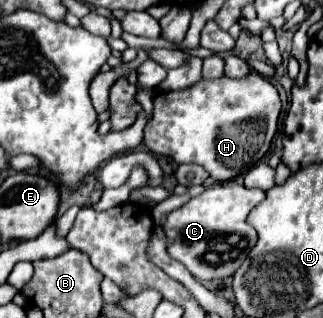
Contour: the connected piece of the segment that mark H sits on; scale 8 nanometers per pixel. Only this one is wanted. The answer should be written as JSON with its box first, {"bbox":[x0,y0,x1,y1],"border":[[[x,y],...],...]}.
{"bbox":[144,72,280,182],"border":[[[250,72],[244,78],[220,76],[214,80],[200,80],[194,86],[170,92],[158,92],[154,96],[154,114],[144,128],[144,144],[156,156],[168,158],[176,164],[200,164],[214,180],[228,182],[240,174],[250,172],[270,150],[280,116],[280,96],[270,80],[258,72]]]}

